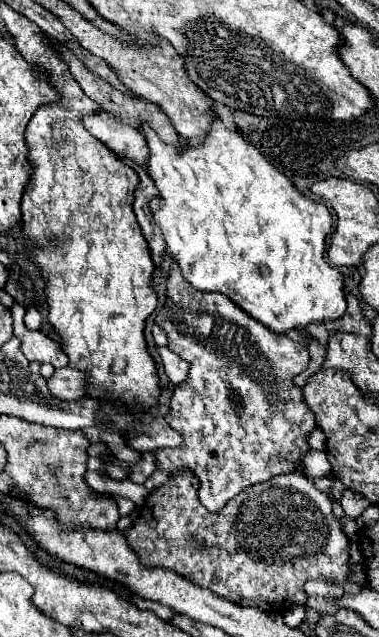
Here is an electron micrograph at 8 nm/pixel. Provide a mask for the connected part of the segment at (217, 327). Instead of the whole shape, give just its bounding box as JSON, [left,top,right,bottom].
[153,263,317,511]

